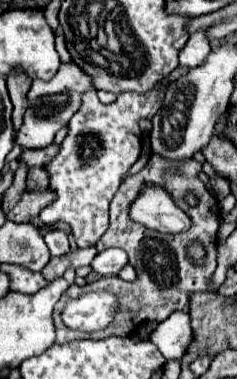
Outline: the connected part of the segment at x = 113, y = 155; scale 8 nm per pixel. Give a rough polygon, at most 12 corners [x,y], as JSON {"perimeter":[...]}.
{"perimeter":[[165,89],[111,105],[83,93],[47,165],[77,247],[109,227],[109,203],[141,153],[139,119]]}

